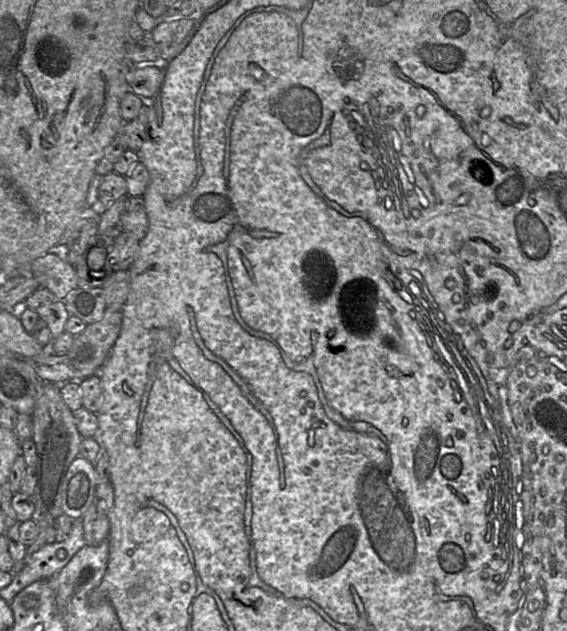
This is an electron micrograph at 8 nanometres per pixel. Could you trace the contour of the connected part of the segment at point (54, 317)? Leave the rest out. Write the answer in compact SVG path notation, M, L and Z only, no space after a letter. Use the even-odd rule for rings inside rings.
M48 289L36 290L26 299L23 307L32 309L47 323L53 339L65 332L65 325L70 315L64 300L57 298Z

